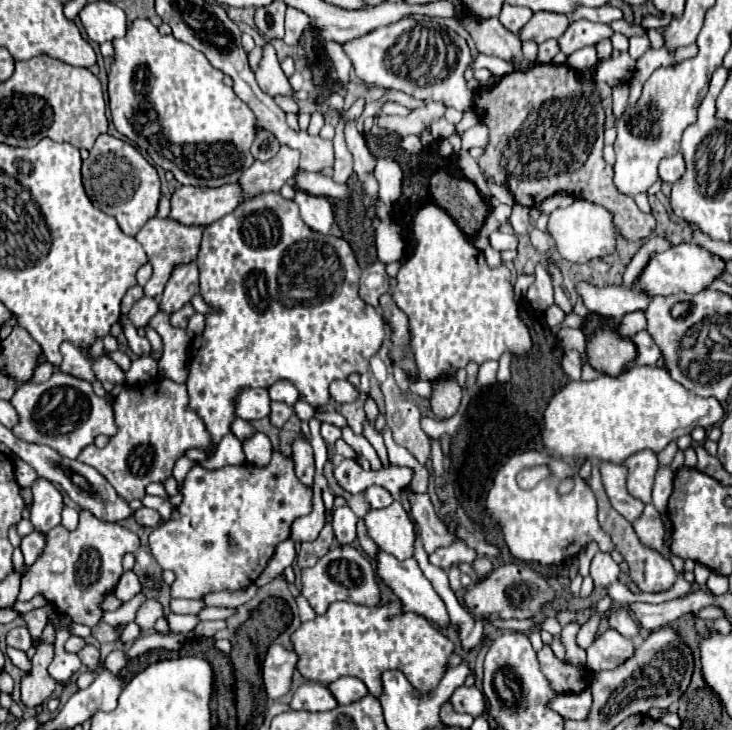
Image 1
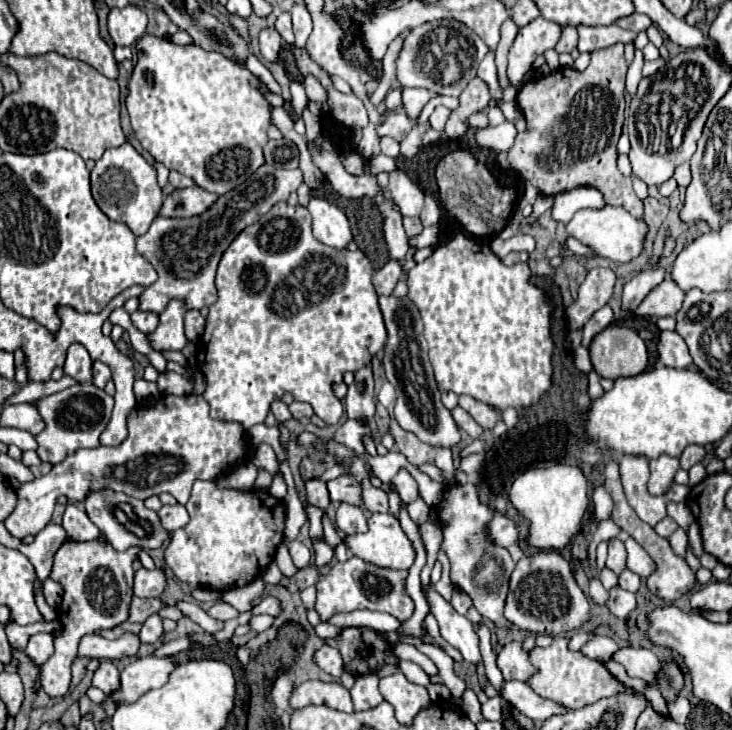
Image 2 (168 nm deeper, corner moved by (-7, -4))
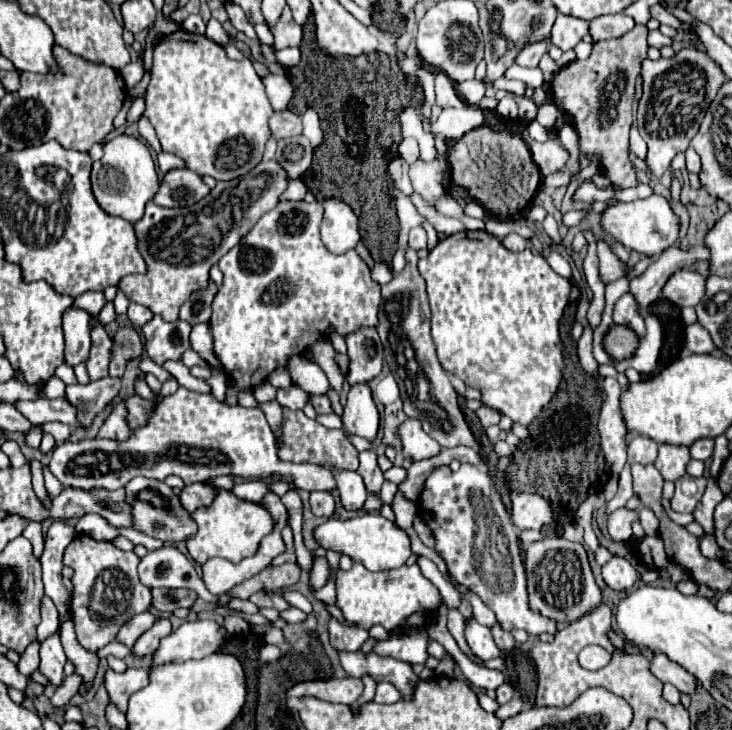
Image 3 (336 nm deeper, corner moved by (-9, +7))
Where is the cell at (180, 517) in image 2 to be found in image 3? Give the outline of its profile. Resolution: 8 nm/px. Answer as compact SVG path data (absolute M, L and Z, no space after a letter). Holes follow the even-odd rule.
M195 483L195 485L187 485L185 489L181 489L179 493L179 501L183 505L183 509L187 509L189 513L193 513L197 507L209 505L211 503L211 487L203 485L203 483Z

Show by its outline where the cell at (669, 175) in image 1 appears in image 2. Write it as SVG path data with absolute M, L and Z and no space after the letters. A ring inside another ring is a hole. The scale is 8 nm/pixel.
M681 164L681 166L677 166L673 176L675 176L679 188L687 188L689 182L691 182L691 170L689 170L689 164Z

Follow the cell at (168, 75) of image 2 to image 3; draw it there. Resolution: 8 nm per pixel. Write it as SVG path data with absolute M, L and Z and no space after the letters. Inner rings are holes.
M183 29L165 35L155 45L155 63L145 91L143 117L147 117L155 127L163 151L181 157L191 171L199 175L211 175L215 181L231 181L243 173L249 173L261 161L265 141L271 135L271 115L273 107L265 95L265 85L249 59L233 61L219 43L207 39L205 35L193 35Z

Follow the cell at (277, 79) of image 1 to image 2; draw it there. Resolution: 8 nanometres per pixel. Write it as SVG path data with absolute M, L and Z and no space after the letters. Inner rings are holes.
M267 26L259 32L259 48L265 60L275 62L279 58L279 50L281 50L281 36L275 30L275 26Z

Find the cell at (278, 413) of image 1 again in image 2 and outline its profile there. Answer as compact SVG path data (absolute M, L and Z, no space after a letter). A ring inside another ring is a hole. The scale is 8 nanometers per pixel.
M291 402L289 410L291 410L293 418L297 418L297 420L303 418L303 416L307 416L307 418L313 416L313 408L311 408L307 402Z

